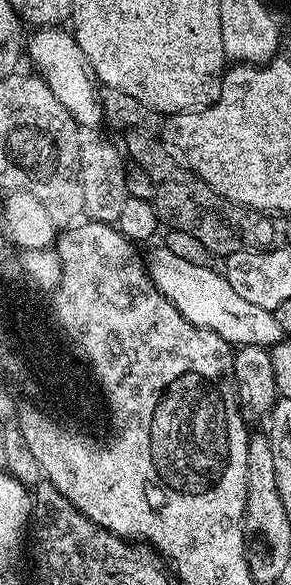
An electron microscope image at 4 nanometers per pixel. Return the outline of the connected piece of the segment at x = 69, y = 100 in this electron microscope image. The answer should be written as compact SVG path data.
M44 26L35 29L34 35L29 35L24 50L35 62L37 73L46 79L48 88L68 108L68 112L76 121L79 127L103 125L104 115L100 101L100 83L98 75L94 73L92 64L84 56L80 44L76 41L69 29L55 26Z

